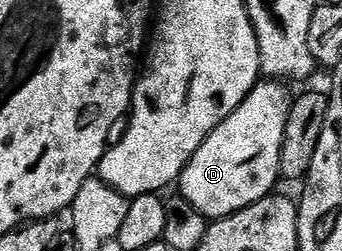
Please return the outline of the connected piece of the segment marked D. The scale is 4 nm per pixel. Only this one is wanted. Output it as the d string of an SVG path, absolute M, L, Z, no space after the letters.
M281 82L258 83L252 94L195 150L191 162L181 172L180 195L210 221L259 202L279 184L279 154L291 103L285 88L288 87Z

